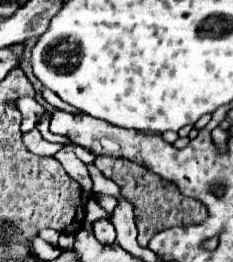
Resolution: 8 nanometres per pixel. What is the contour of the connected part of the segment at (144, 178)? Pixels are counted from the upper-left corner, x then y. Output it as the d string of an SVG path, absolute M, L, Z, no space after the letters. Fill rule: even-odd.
M101 156L101 172L105 177L121 186L121 194L135 206L135 222L137 222L137 230L139 230L137 240L141 246L147 246L151 236L165 228L199 224L207 218L207 208L199 200L183 196L173 182L159 178L157 174L153 174L151 170L147 170L143 166L137 166L129 160L121 160L121 158ZM171 194L179 194L179 196L171 196Z

